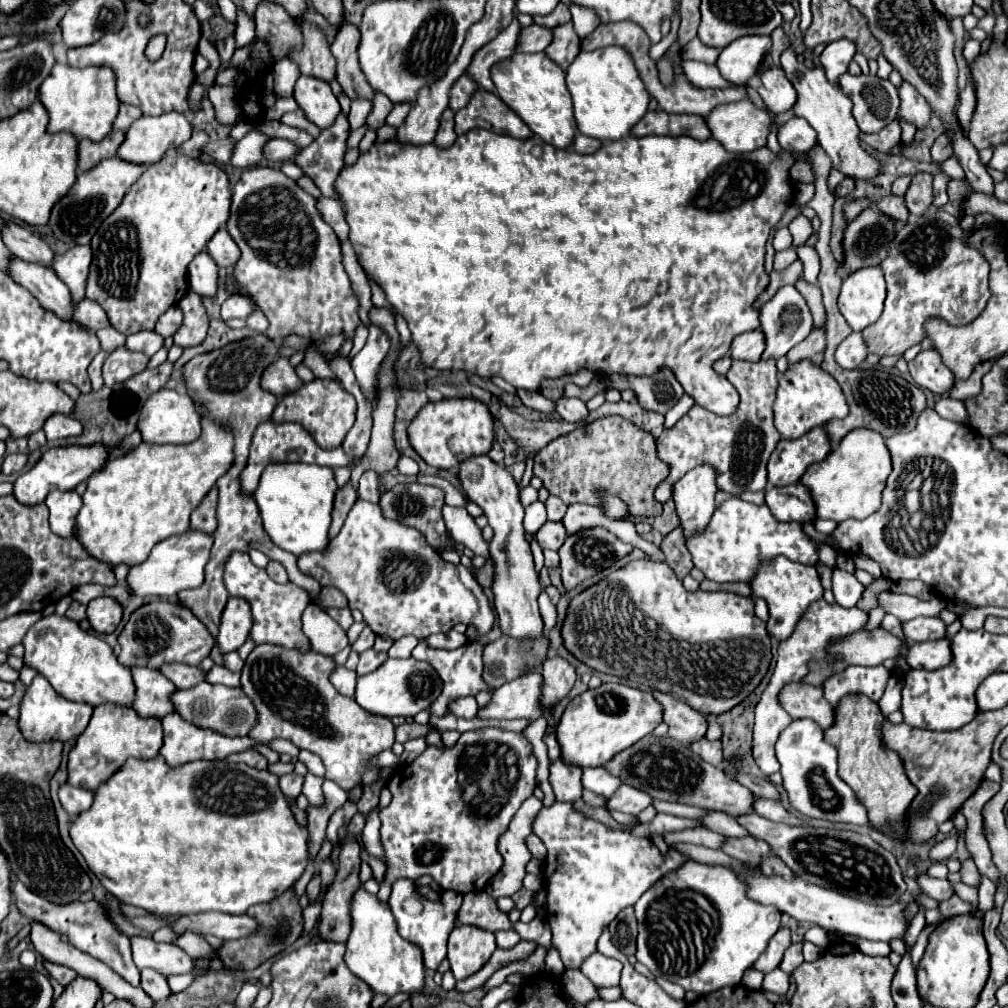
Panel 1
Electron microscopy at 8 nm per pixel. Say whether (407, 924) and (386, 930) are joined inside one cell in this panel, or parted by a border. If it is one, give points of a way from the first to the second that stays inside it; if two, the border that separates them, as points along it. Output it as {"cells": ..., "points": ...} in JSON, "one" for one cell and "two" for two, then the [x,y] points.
{"cells":"two","points":[[387,905],[389,906],[390,911],[394,916],[399,934],[404,939],[407,939],[410,943],[416,944],[422,950],[425,969]]}

